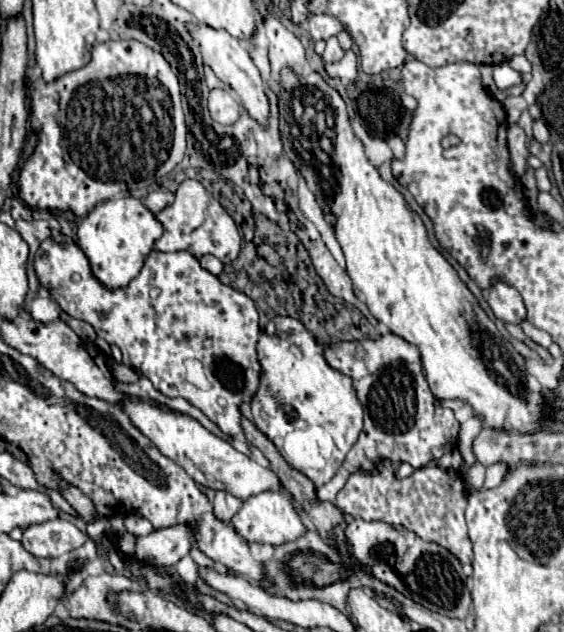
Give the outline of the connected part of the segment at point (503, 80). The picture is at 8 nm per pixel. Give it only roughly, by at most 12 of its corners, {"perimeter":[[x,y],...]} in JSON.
{"perimeter":[[507,63],[495,65],[493,79],[499,91],[521,83],[521,75]]}

